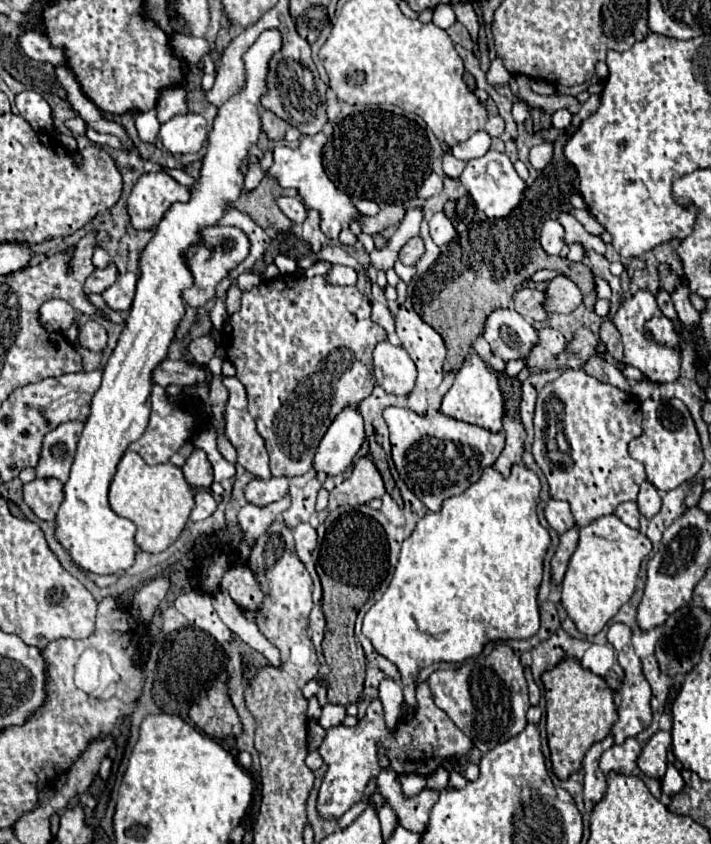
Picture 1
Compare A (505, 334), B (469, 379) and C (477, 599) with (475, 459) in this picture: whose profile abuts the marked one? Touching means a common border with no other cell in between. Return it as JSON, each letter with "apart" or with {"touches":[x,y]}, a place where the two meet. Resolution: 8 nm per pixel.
{"A":"apart","B":{"touches":[469,423]},"C":{"touches":[461,492]}}

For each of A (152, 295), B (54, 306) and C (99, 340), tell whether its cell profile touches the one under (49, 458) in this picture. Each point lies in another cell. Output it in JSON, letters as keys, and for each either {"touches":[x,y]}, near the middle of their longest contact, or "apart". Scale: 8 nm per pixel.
{"A":{"touches":[75,452]},"B":"apart","C":"apart"}

